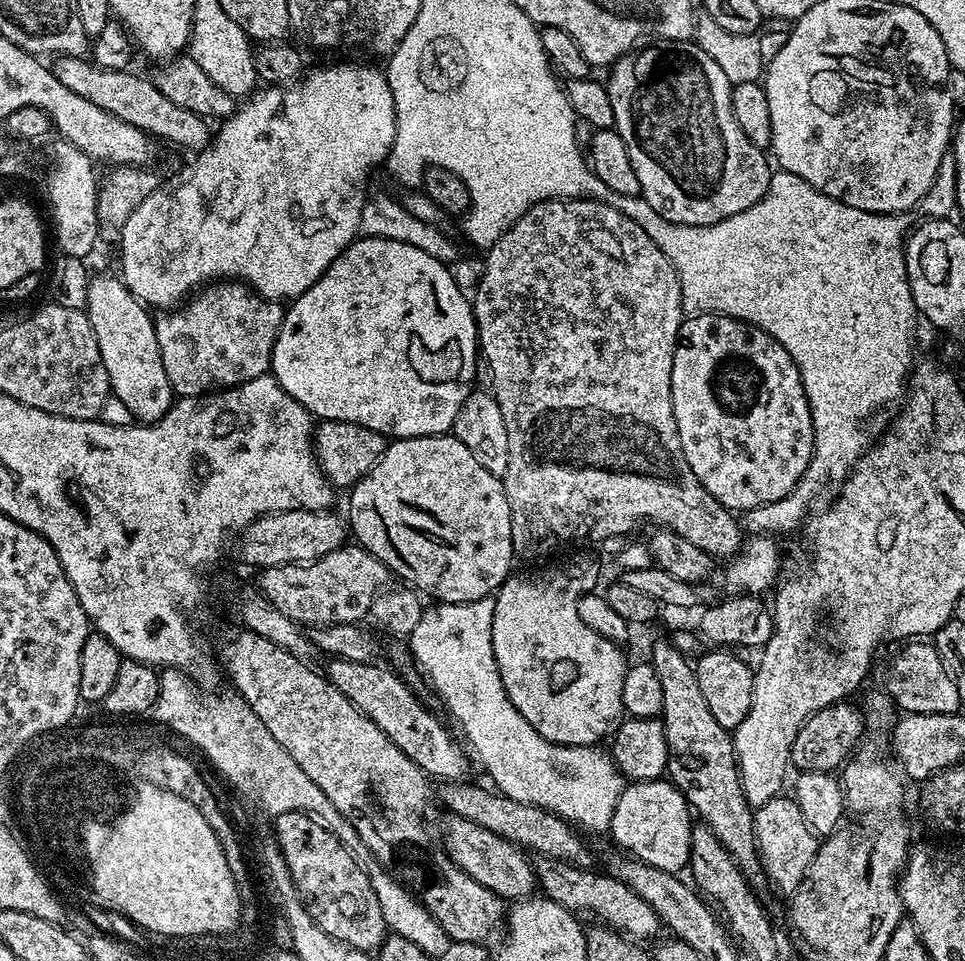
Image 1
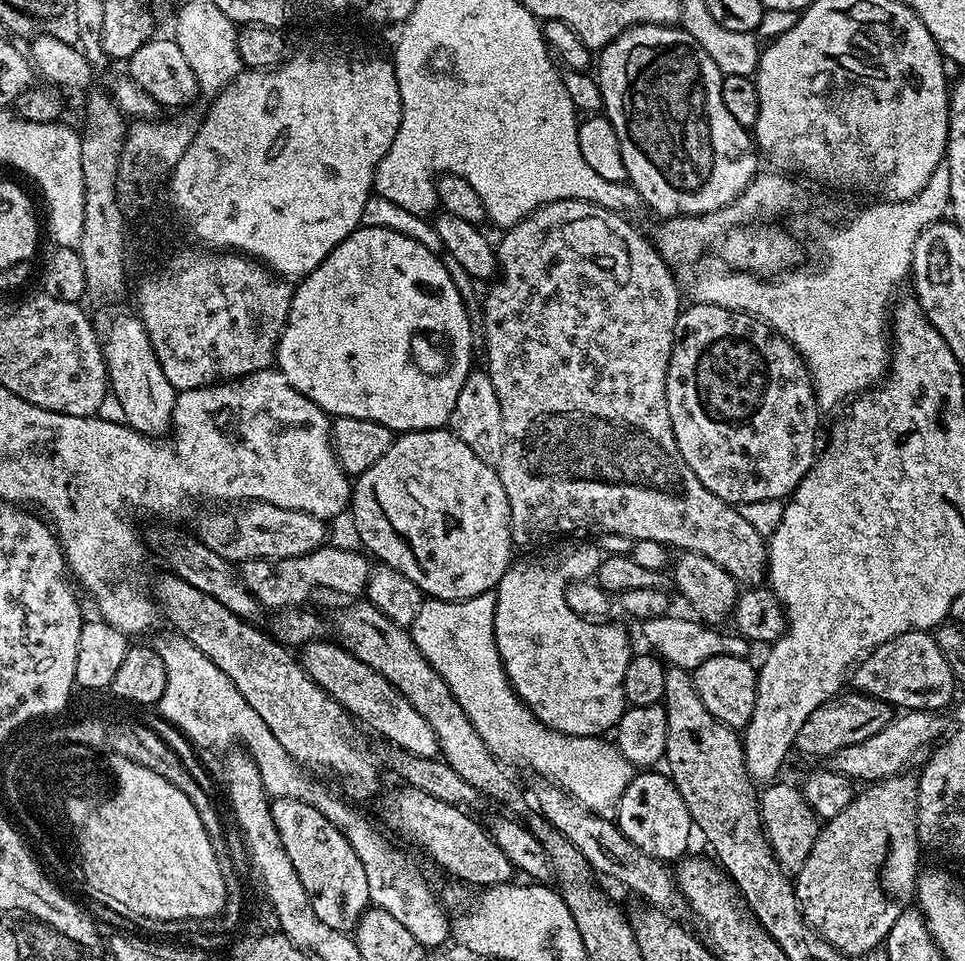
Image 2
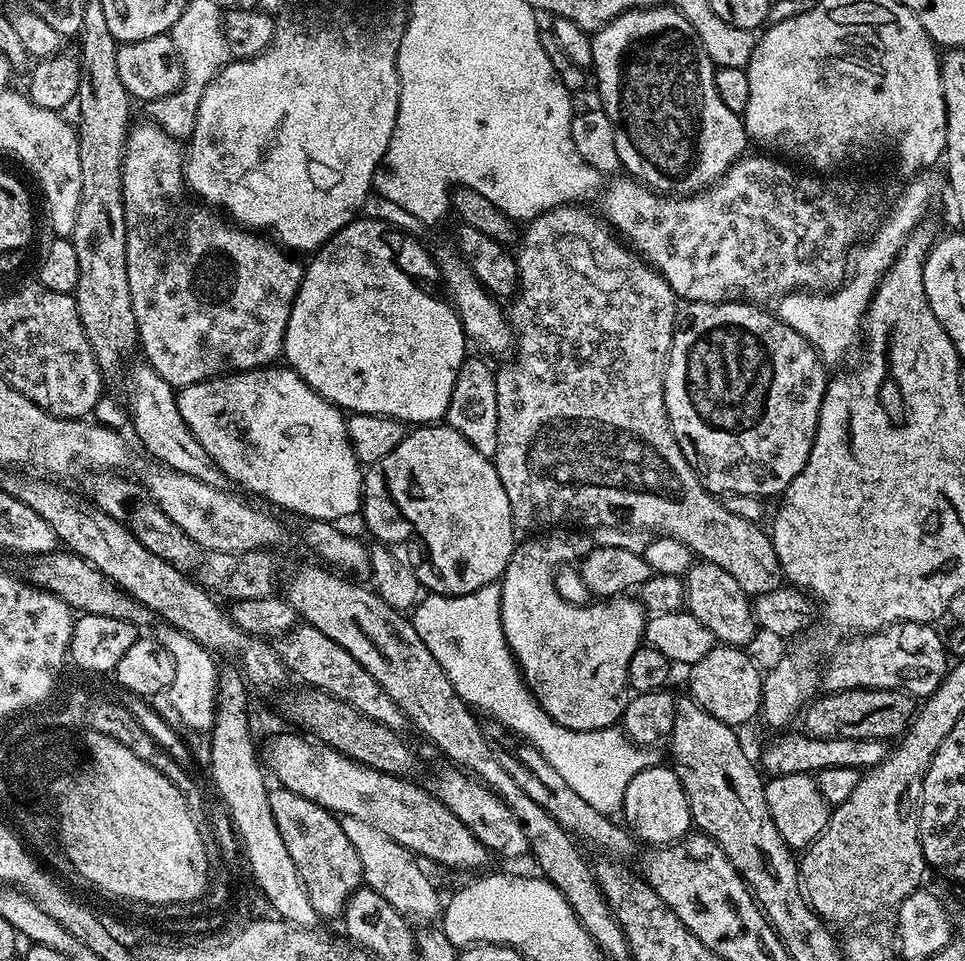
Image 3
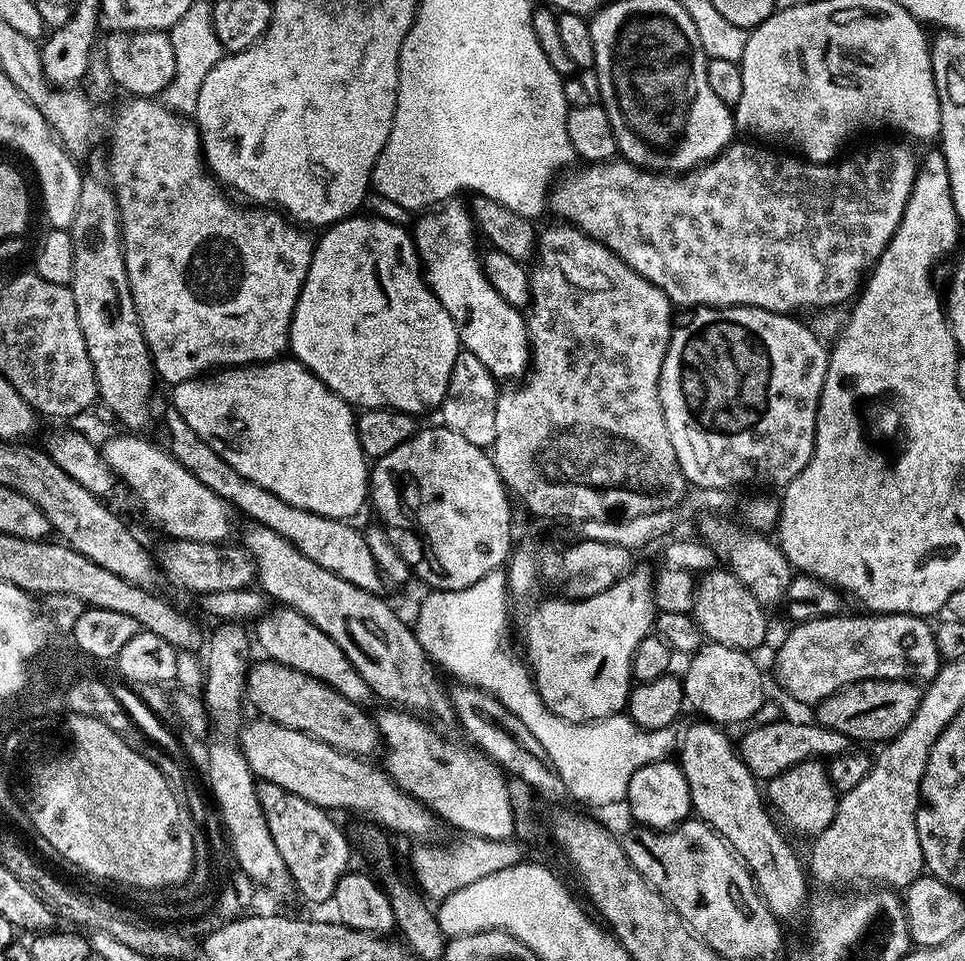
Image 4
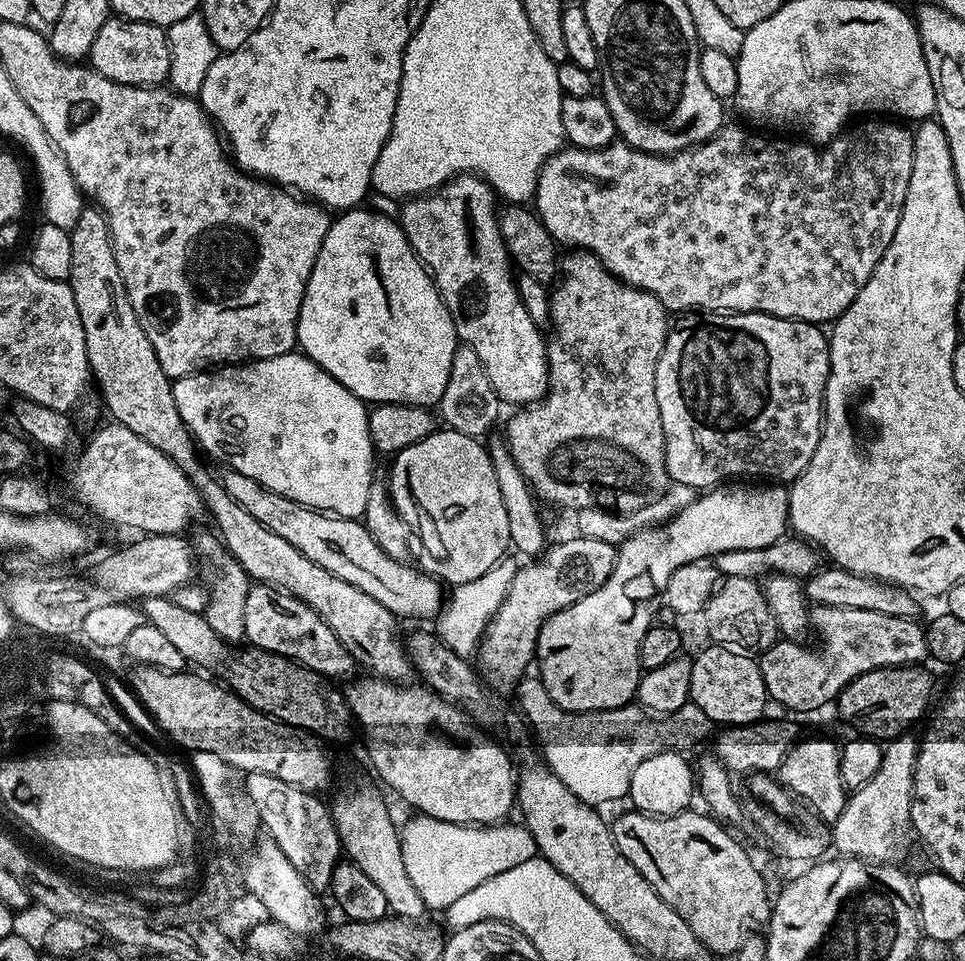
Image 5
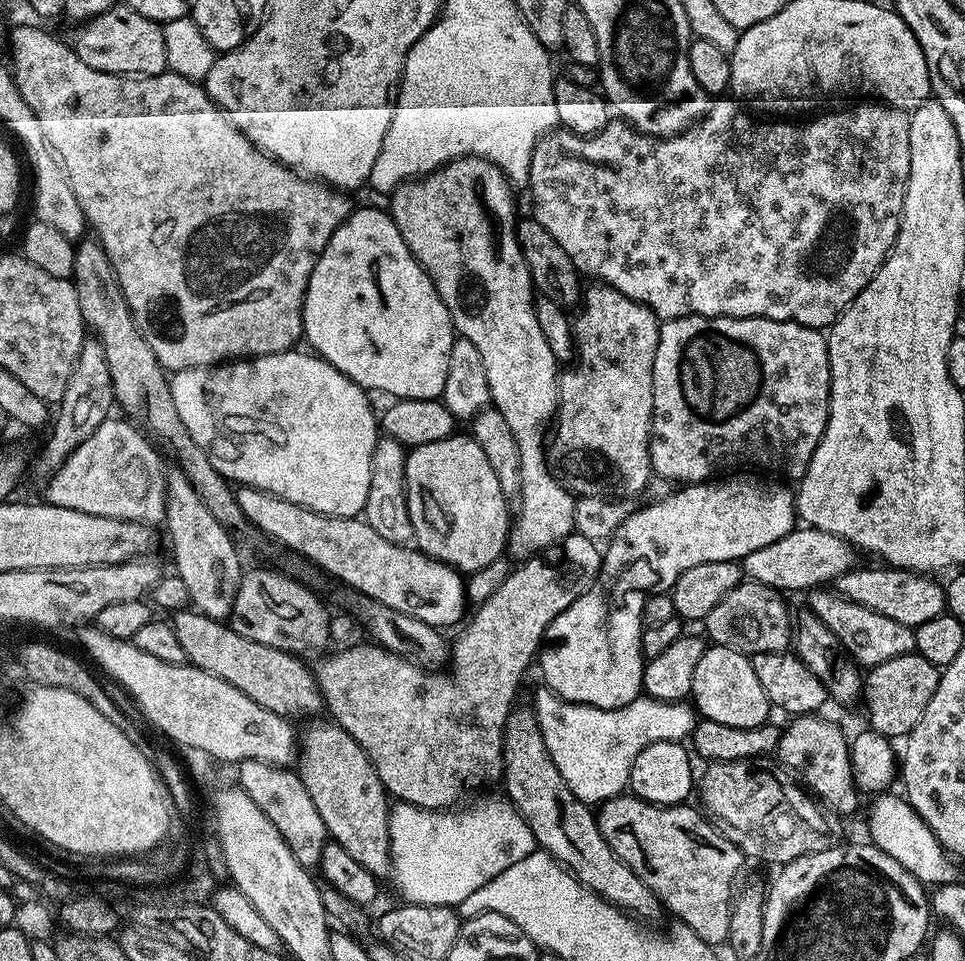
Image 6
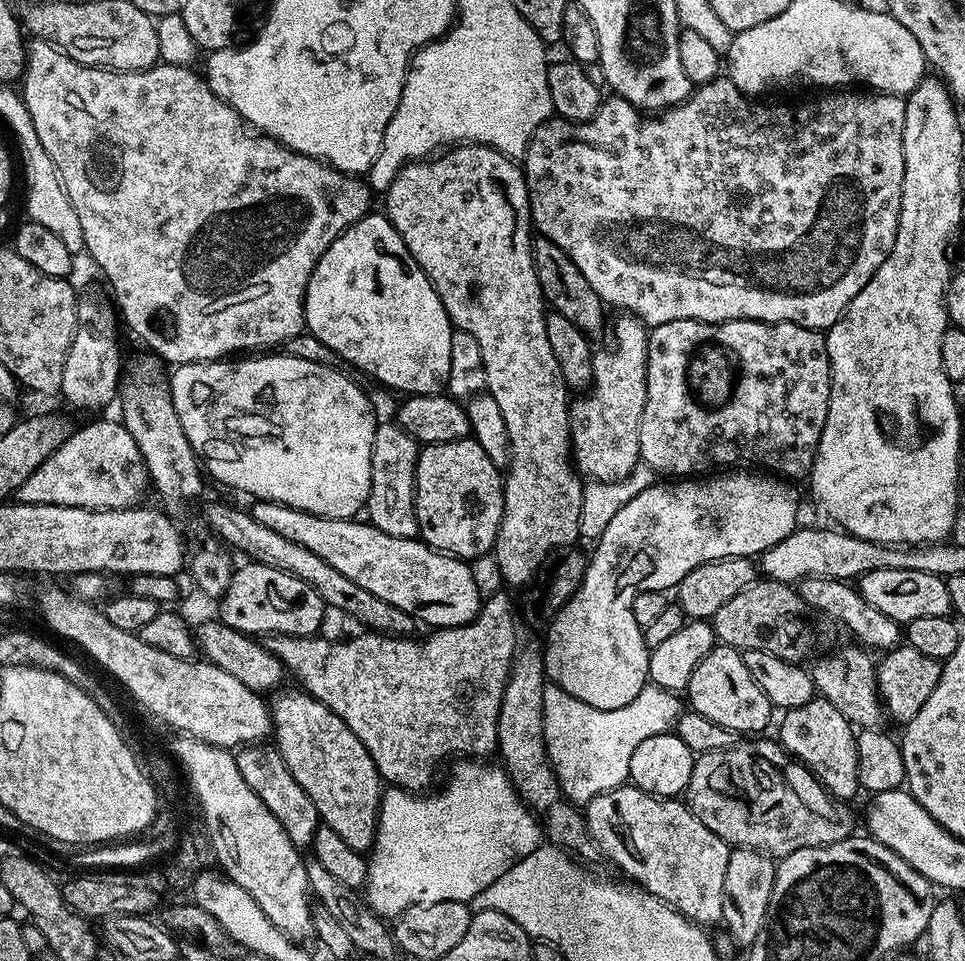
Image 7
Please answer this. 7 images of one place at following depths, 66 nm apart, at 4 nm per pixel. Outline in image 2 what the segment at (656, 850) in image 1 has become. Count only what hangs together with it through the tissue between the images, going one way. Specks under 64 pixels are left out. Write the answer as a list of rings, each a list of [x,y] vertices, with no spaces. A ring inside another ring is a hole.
[[[644,770],[633,775],[622,794],[614,819],[622,834],[626,834],[638,850],[665,862],[679,861],[687,853],[684,851],[688,848],[688,839],[694,836],[694,825],[682,794],[678,794],[671,779],[660,770]]]

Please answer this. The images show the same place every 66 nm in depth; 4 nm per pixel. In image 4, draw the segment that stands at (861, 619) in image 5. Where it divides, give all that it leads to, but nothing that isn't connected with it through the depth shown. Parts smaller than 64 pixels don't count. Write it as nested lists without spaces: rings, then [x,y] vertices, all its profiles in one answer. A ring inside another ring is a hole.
[[[905,612],[848,615],[823,616],[817,620],[805,620],[792,626],[788,637],[781,642],[780,649],[776,652],[776,661],[772,664],[772,672],[786,695],[793,696],[800,704],[815,706],[838,689],[859,680],[927,682],[936,677],[942,657],[938,646],[935,645],[933,625],[925,617],[911,616]]]

